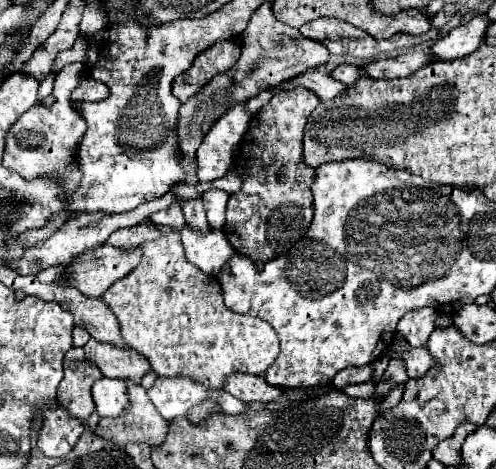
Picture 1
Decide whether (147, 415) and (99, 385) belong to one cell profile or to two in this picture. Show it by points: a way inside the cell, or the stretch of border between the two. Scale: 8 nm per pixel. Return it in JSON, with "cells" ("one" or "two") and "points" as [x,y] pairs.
{"cells":"two","points":[[101,417],[118,417],[123,415],[123,413],[127,411],[127,407],[129,406],[129,398],[127,395],[126,383],[123,381],[123,379]]}

